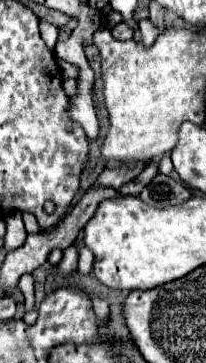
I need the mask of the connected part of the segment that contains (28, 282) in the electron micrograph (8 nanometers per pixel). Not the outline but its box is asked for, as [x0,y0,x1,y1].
[18,274,34,310]

